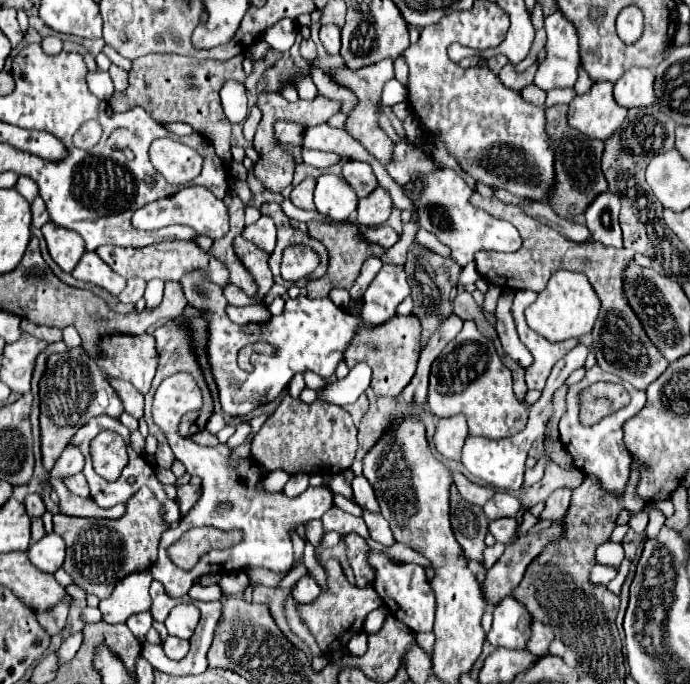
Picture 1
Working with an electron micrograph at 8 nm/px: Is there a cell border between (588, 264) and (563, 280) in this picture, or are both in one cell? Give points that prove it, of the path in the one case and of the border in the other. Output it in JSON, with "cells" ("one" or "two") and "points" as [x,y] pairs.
{"cells":"two","points":[[538,292],[546,288],[550,277],[556,271],[566,270],[586,275],[601,301],[598,318],[589,336]]}

